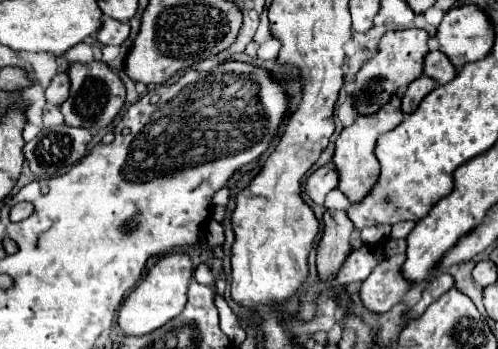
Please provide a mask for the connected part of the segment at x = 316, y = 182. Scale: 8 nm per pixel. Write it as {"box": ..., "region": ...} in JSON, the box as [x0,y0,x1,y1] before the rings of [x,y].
{"box":[305,165,339,205],"region":[[[325,165],[325,167],[319,167],[317,171],[313,171],[313,173],[307,177],[305,191],[307,191],[307,195],[311,197],[313,203],[323,205],[327,193],[329,193],[331,189],[335,189],[337,183],[339,183],[337,171],[335,171],[335,169],[329,169],[329,167]]]}

